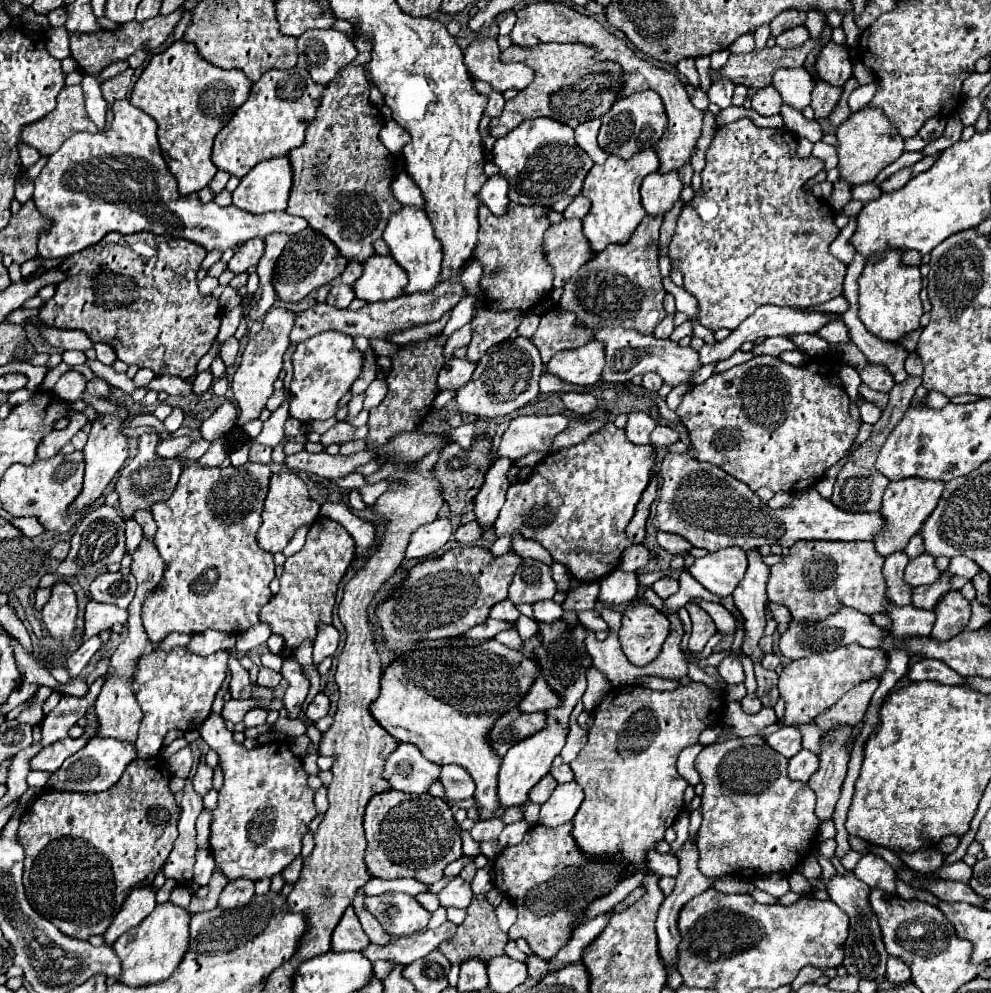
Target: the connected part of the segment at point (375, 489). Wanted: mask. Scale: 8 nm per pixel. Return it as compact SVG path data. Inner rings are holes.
M383 479L383 481L379 481L379 483L375 483L375 485L365 485L365 487L361 487L361 495L363 495L363 501L365 501L365 505L373 505L387 489L389 489L389 481L387 479Z

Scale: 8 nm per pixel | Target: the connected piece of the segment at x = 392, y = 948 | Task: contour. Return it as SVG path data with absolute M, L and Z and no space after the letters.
M445 921L441 927L437 927L433 931L423 931L423 933L415 933L409 937L397 937L387 947L377 947L371 943L363 951L363 955L367 955L369 961L395 959L401 965L409 965L409 963L429 955L431 951L435 951L439 947L439 943L453 937L455 931L457 931L457 925L451 921Z

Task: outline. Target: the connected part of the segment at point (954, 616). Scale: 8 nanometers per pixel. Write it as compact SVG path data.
M949 591L941 597L941 601L935 607L937 621L933 625L931 637L937 641L949 641L957 633L963 631L971 617L969 601L961 595L961 591Z

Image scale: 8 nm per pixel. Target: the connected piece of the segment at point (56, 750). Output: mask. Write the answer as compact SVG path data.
M83 735L79 739L61 739L55 741L53 745L43 747L35 757L29 759L29 767L37 769L37 771L49 771L53 773L57 767L61 767L61 763L71 757L73 753L77 753L81 747L85 747L85 743L89 741L89 735Z

